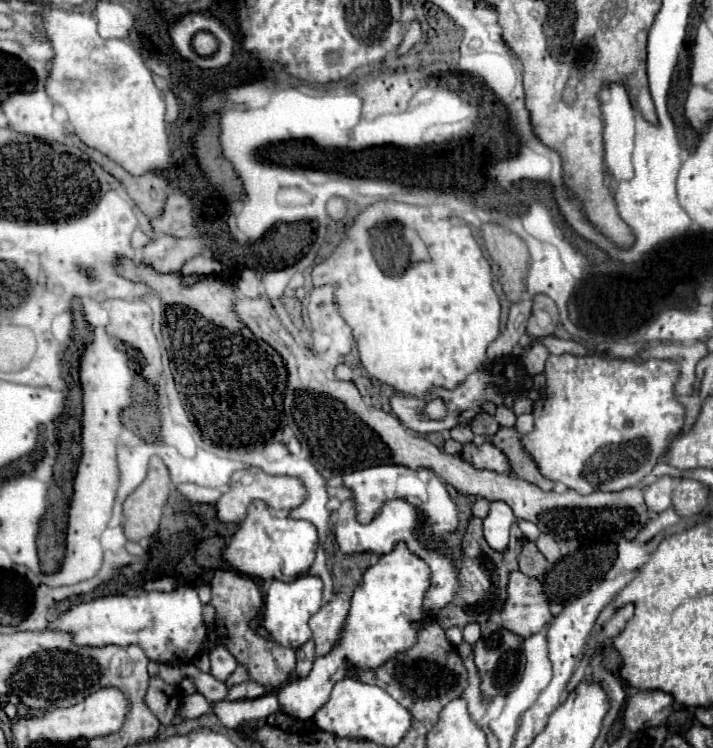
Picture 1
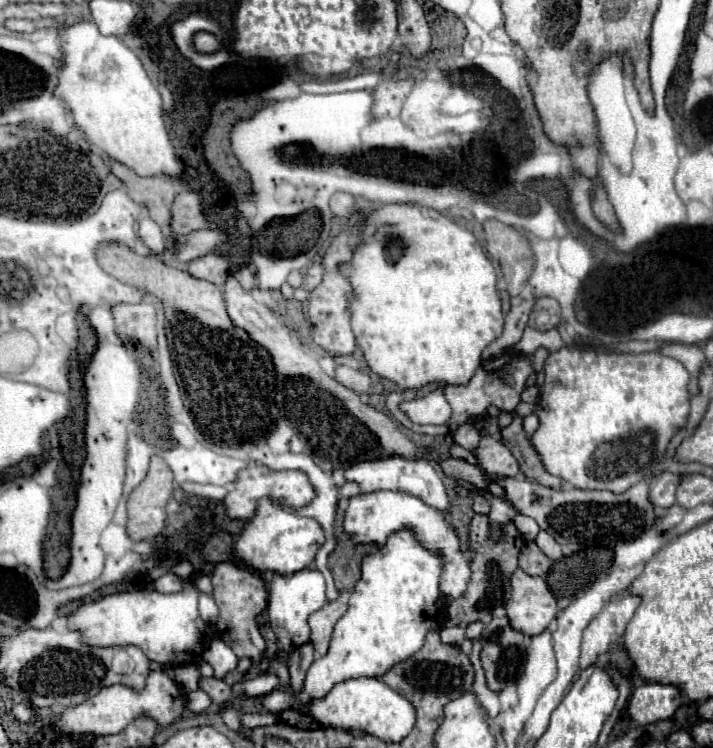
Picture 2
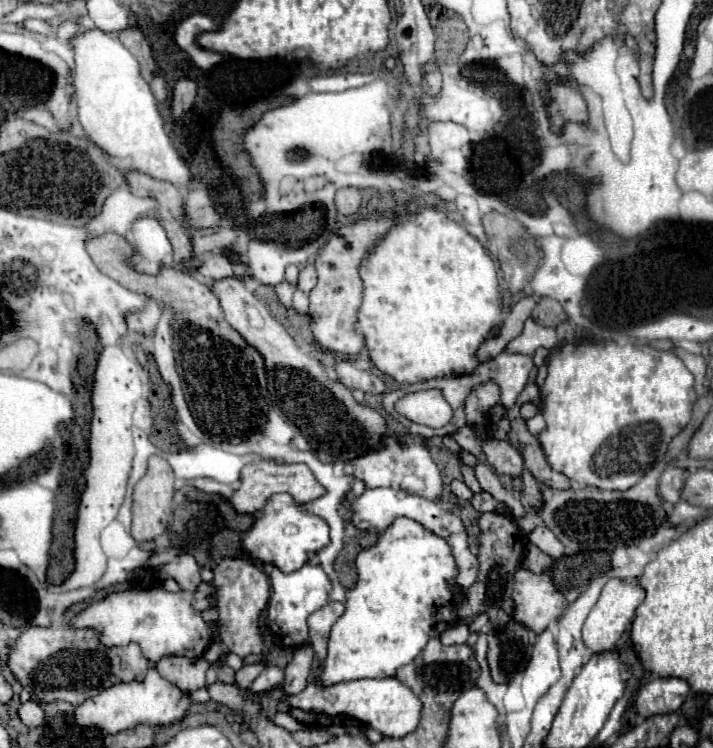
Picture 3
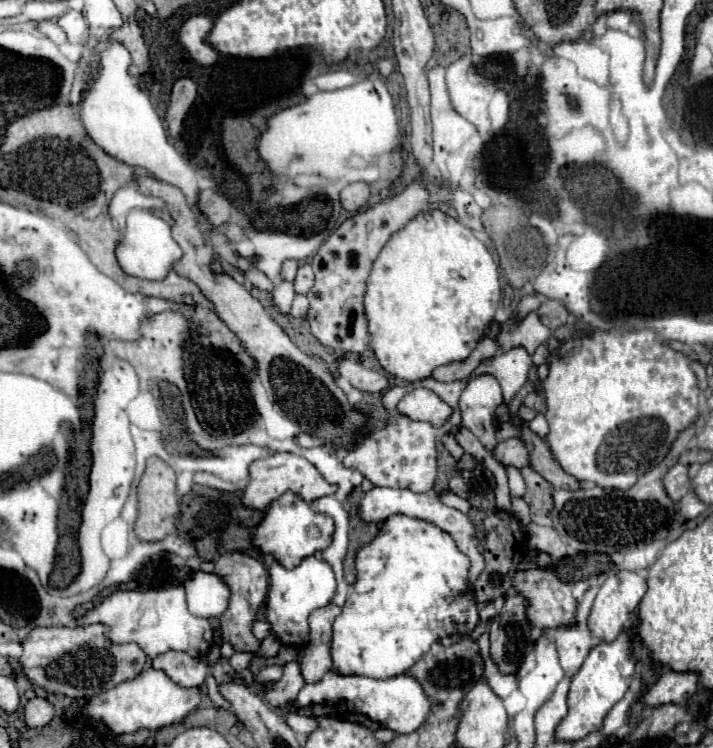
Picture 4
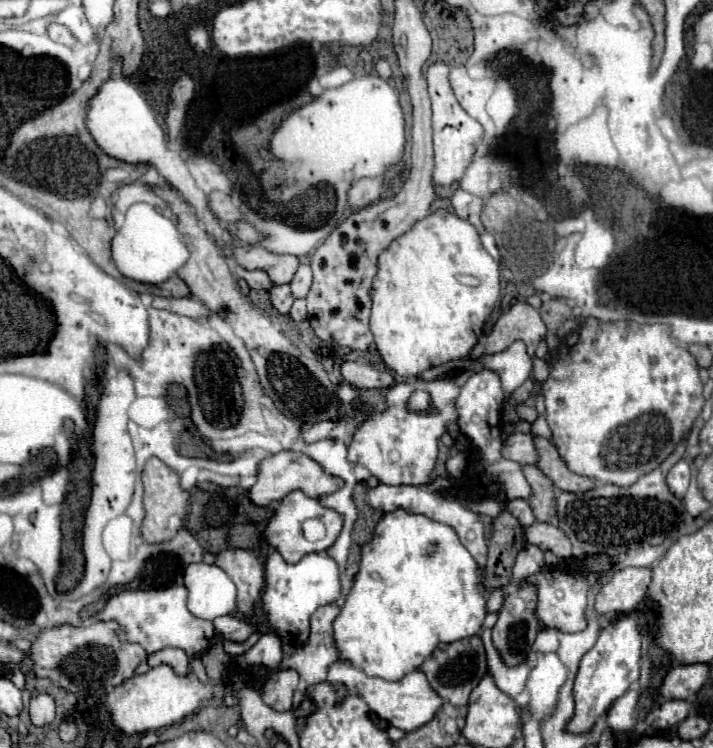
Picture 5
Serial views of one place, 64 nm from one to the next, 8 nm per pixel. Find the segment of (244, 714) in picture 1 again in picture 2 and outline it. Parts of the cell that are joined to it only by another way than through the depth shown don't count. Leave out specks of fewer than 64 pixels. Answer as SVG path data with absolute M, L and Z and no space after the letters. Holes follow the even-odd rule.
M274 690L270 694L266 694L264 698L264 708L270 712L282 712L290 708L290 692L288 690ZM228 706L228 708L222 712L222 720L226 722L228 728L240 730L240 712L238 712L236 708L230 708L230 706Z

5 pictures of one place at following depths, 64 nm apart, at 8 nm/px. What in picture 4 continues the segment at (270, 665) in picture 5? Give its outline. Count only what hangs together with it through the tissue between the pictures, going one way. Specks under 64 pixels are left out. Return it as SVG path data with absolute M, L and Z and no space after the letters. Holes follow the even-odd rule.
M270 634L260 642L260 648L256 650L256 658L274 658L278 650L280 650L280 640L274 634ZM236 652L236 654L230 658L230 664L232 664L232 668L234 668L236 672L246 670L246 668L250 666L250 662L252 662L252 652Z

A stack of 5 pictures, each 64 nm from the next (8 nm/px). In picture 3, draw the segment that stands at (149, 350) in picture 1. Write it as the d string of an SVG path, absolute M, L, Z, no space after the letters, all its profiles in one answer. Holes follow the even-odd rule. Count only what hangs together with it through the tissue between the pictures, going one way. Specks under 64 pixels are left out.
M150 300L144 310L128 316L128 328L132 332L142 332L146 336L152 336L152 332L156 328L156 322L160 318L160 312L162 312L162 308L154 300Z

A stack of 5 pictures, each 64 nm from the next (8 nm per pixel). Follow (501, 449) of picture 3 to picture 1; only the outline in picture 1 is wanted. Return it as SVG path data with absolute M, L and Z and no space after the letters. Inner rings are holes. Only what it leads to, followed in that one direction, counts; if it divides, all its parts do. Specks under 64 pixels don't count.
M484 440L482 444L466 444L462 450L462 458L466 458L470 464L474 464L480 470L494 470L494 472L510 472L508 458L504 452L500 452L490 440Z

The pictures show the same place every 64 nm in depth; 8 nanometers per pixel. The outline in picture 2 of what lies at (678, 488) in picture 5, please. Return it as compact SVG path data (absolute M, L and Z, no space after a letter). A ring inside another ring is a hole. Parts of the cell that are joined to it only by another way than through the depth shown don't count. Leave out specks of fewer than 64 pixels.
M662 472L660 476L656 476L650 488L650 500L654 502L654 506L670 508L676 502L676 488L680 480L682 476L672 474L672 472Z

